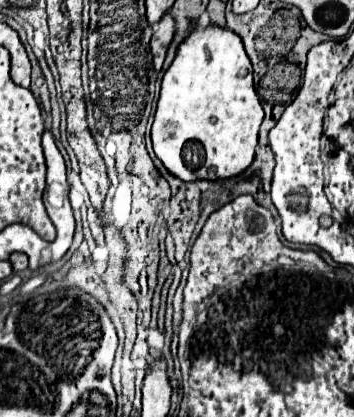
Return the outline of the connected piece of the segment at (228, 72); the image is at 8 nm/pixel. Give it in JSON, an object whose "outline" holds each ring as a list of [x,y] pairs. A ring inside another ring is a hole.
{"outline":[[[197,26],[179,46],[173,64],[163,76],[155,122],[151,126],[155,156],[169,174],[183,182],[227,180],[245,172],[253,162],[261,122],[263,108],[241,38],[227,28]],[[187,142],[205,146],[207,158],[199,170],[191,170],[183,162],[181,152]]]}

